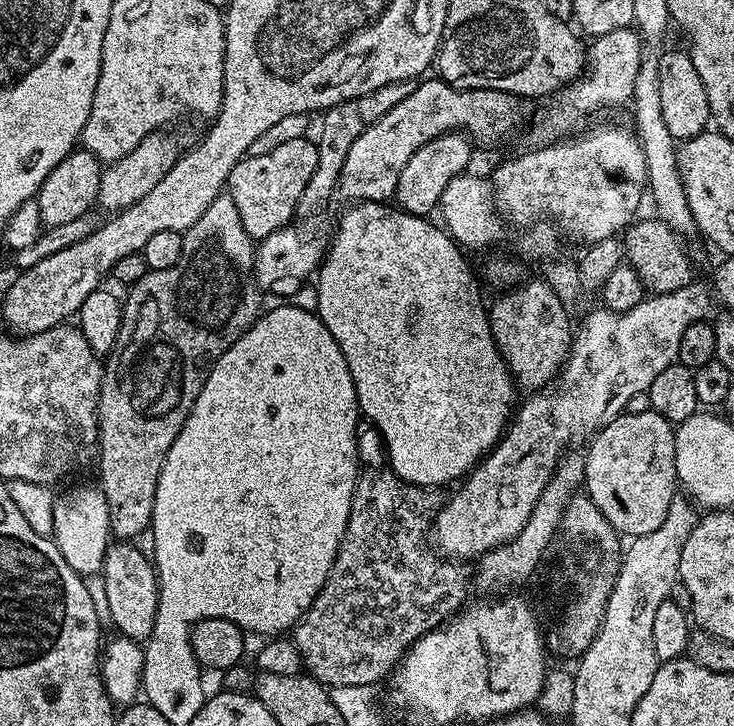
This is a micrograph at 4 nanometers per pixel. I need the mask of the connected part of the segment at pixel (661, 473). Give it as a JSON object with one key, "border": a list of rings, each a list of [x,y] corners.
{"border":[[[625,411],[616,416],[604,428],[599,429],[591,437],[587,445],[585,480],[583,487],[588,490],[587,499],[604,517],[617,533],[627,538],[635,538],[642,534],[650,534],[662,526],[666,519],[666,510],[670,510],[670,502],[678,494],[676,479],[676,430],[671,420],[662,418],[662,414],[649,411],[646,413],[630,413]]]}

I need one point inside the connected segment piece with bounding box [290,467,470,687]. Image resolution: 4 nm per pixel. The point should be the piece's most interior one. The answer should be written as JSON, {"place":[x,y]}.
{"place":[382,594]}

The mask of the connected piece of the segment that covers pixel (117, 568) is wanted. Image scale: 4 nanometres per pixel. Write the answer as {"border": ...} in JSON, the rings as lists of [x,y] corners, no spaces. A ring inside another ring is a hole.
{"border":[[[112,542],[105,550],[102,575],[106,602],[110,602],[110,621],[117,628],[115,631],[137,642],[147,641],[160,601],[160,583],[156,580],[153,561],[144,557],[132,542]]]}

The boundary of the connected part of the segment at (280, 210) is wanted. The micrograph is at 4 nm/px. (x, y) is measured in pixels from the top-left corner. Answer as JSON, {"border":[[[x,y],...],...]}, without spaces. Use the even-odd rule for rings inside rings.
{"border":[[[305,137],[294,138],[266,154],[247,155],[236,163],[228,176],[226,192],[234,206],[238,206],[238,218],[242,218],[242,226],[246,226],[248,236],[263,238],[293,223],[292,215],[297,215],[299,199],[317,164],[316,145]]]}

